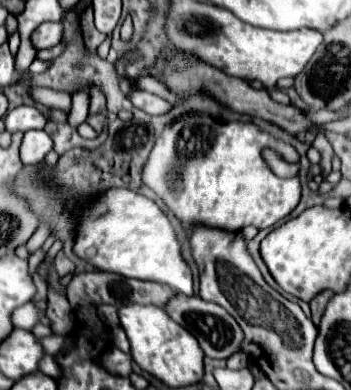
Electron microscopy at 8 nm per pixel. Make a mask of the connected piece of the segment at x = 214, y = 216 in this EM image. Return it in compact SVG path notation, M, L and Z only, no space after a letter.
M189 114L185 118L175 120L163 130L143 166L141 180L167 204L167 208L175 214L175 218L179 218L181 226L187 232L193 230L193 222L205 222L205 226L217 226L219 230L243 230L251 224L259 230L269 228L277 224L281 218L285 218L297 206L301 198L301 186L299 178L279 178L273 174L273 170L261 156L265 148L275 150L289 164L299 160L299 154L291 144L275 140L273 136L261 132L253 124L217 124L211 118L203 120L201 114Z

